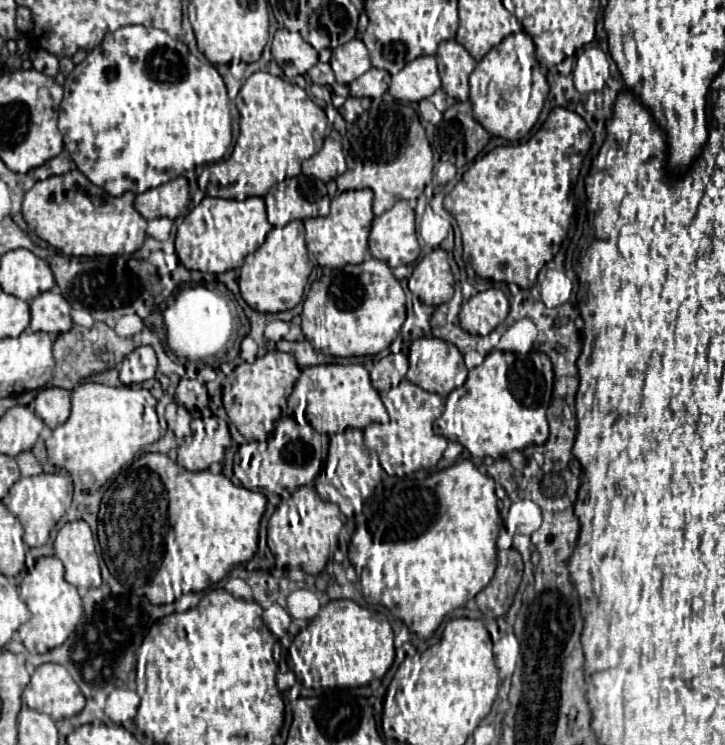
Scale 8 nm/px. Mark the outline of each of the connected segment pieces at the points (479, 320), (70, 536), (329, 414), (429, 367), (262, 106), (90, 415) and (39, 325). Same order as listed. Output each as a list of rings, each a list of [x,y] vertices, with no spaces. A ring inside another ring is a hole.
[[[487,289],[463,303],[459,325],[471,335],[489,335],[509,315],[509,301],[503,291]]]
[[[85,521],[65,523],[55,537],[55,557],[65,565],[65,579],[75,587],[99,587],[101,571],[93,533]]]
[[[320,364],[303,369],[287,404],[297,423],[304,425],[305,417],[315,431],[325,435],[347,427],[365,429],[375,421],[389,423],[387,409],[371,385],[369,371],[361,364]]]
[[[423,337],[423,339],[413,341],[411,353],[409,353],[409,371],[407,371],[407,379],[411,383],[419,385],[425,391],[447,397],[453,389],[457,389],[465,383],[467,375],[468,369],[463,363],[463,355],[455,345],[451,345],[443,339],[435,339],[435,337],[429,337],[429,339]]]
[[[253,73],[243,83],[235,105],[241,119],[233,155],[205,167],[198,177],[199,188],[210,197],[219,197],[220,185],[230,188],[239,183],[245,183],[243,189],[247,197],[263,197],[275,183],[298,177],[303,159],[315,155],[328,134],[328,119],[323,109],[317,107],[299,85],[271,73]]]
[[[81,383],[73,391],[71,415],[67,423],[53,429],[47,443],[47,459],[59,469],[67,469],[73,477],[74,494],[97,491],[113,473],[127,465],[145,445],[163,437],[163,429],[155,413],[155,397],[147,389],[109,387],[101,383]]]
[[[41,293],[31,303],[31,329],[33,331],[45,331],[45,333],[65,333],[71,329],[71,305],[63,299],[63,295],[57,293]]]

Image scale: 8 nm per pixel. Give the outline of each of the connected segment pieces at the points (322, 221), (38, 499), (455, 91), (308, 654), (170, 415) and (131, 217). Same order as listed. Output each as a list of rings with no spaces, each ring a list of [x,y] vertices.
[[[371,189],[345,191],[331,199],[331,213],[327,217],[313,217],[313,219],[304,220],[308,257],[314,266],[337,269],[349,263],[357,265],[365,261],[367,239],[369,239],[369,229],[373,221],[371,201],[373,201]]]
[[[41,473],[33,477],[21,477],[9,491],[9,495],[3,499],[5,507],[21,521],[25,535],[23,541],[29,547],[41,547],[49,541],[51,529],[55,523],[65,515],[67,507],[71,505],[71,493],[69,493],[69,479],[61,473]]]
[[[455,39],[443,41],[437,49],[437,63],[445,93],[457,101],[467,101],[469,99],[467,79],[475,69],[475,59],[469,55],[469,51]]]
[[[329,601],[303,630],[288,652],[292,671],[307,688],[363,687],[373,679],[381,679],[393,665],[395,636],[387,617],[379,611],[361,607],[355,601]]]
[[[172,402],[165,409],[165,419],[167,419],[168,429],[171,429],[177,437],[177,441],[183,441],[183,437],[191,431],[191,414],[177,403]]]
[[[79,169],[53,175],[45,181],[37,181],[22,203],[22,215],[29,229],[57,247],[65,255],[75,257],[105,257],[125,255],[141,249],[147,237],[147,221],[133,207],[135,193],[127,191],[121,197],[113,197],[107,191],[93,185]]]

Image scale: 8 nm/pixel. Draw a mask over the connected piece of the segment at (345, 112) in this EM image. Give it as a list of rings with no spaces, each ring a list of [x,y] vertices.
[[[348,97],[347,101],[343,103],[343,107],[339,109],[339,113],[343,115],[343,119],[345,119],[347,123],[353,123],[353,121],[363,113],[361,99]]]

